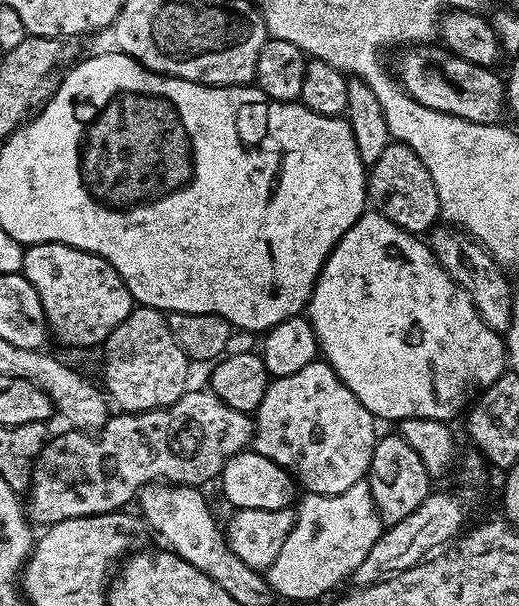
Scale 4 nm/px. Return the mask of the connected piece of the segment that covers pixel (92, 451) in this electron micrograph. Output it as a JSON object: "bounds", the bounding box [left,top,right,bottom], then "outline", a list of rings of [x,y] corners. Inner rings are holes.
{"bounds":[24,388,254,528],"outline":[[[194,388],[187,389],[186,393],[180,396],[180,400],[176,400],[176,404],[166,406],[163,410],[145,410],[139,414],[128,414],[125,412],[115,413],[105,424],[103,424],[100,432],[87,432],[84,430],[76,430],[73,428],[66,428],[63,434],[58,434],[49,439],[46,445],[42,447],[42,451],[38,454],[37,460],[34,461],[34,467],[30,473],[30,485],[28,493],[24,498],[24,511],[27,519],[31,523],[37,524],[39,527],[45,528],[51,526],[53,522],[60,520],[68,520],[69,518],[83,518],[84,516],[92,516],[93,514],[113,514],[121,511],[123,508],[135,501],[138,496],[138,491],[144,486],[151,484],[166,483],[171,486],[197,486],[199,488],[205,487],[205,482],[210,482],[221,475],[224,464],[232,456],[241,454],[243,450],[247,449],[254,441],[254,420],[253,417],[244,412],[236,412],[236,408],[228,408],[228,404],[224,404],[224,400],[220,400],[214,395],[213,390],[203,388],[203,390],[194,390]]]}

